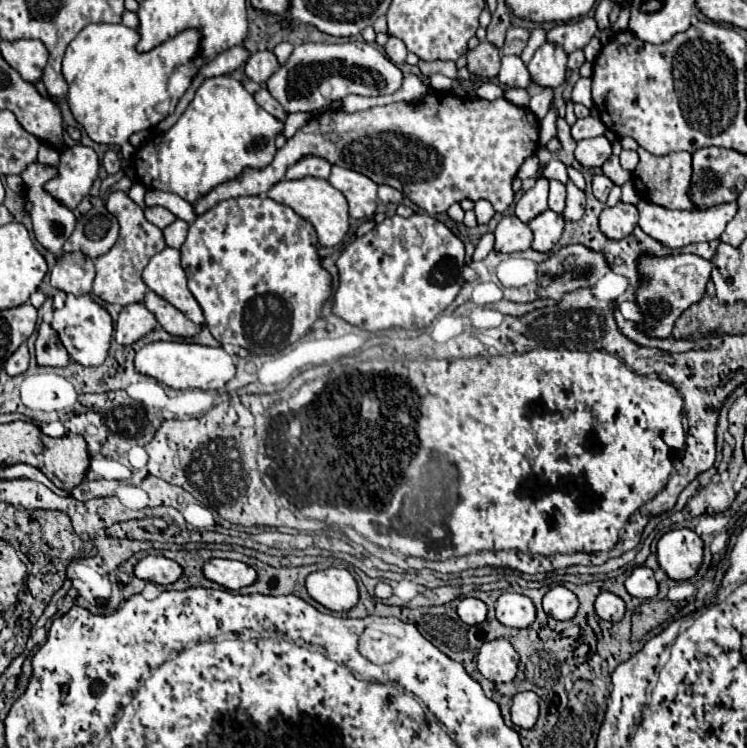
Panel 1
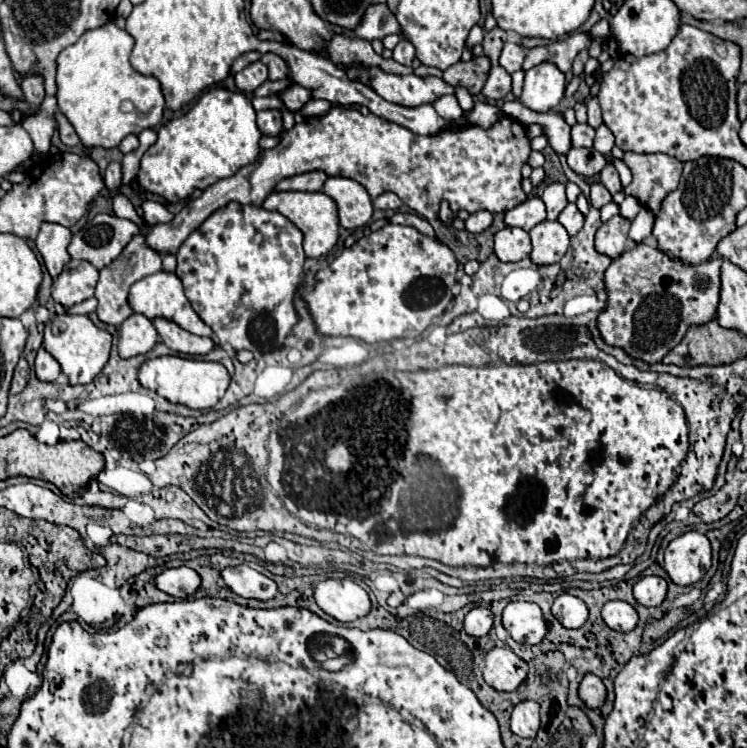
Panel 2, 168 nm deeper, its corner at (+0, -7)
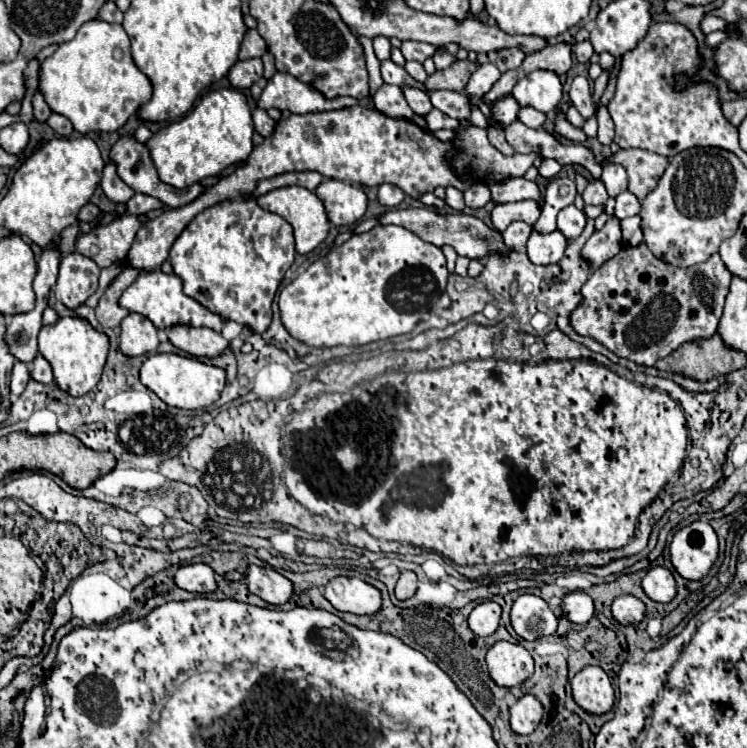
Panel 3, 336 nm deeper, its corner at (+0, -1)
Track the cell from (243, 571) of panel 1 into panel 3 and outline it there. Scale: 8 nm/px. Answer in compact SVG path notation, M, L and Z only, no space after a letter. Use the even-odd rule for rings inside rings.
M251 565L247 569L247 577L249 577L249 591L259 595L263 601L271 605L283 605L293 595L293 583L273 567Z

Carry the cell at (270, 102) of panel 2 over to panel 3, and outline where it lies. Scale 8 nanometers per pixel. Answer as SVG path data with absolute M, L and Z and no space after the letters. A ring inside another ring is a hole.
M275 73L267 87L261 93L261 99L257 101L257 107L269 109L275 107L279 111L291 111L297 115L315 113L315 111L335 111L353 107L359 101L353 97L341 97L341 99L325 99L315 87L309 87L309 83L303 83L299 79L293 79L293 75Z

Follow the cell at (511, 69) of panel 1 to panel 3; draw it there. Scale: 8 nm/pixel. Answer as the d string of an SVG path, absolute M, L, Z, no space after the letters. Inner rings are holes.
M493 63L479 65L477 71L469 77L463 93L465 95L477 95L477 97L481 97L485 91L489 91L489 87L493 87L493 83L497 83L499 77L501 77L501 73L499 73L499 69Z

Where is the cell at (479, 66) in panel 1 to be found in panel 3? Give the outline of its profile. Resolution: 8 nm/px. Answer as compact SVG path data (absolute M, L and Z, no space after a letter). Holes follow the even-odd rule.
M465 59L465 61L455 61L451 67L443 71L435 71L425 79L425 89L427 91L439 91L439 89L451 89L451 91L463 91L465 83L469 81L469 75L475 71L475 63Z

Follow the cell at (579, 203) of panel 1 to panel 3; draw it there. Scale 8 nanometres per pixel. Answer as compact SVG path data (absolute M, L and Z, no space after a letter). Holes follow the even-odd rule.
M567 205L559 211L557 215L557 229L567 237L567 239L575 239L581 235L585 227L585 215L575 207L575 205Z

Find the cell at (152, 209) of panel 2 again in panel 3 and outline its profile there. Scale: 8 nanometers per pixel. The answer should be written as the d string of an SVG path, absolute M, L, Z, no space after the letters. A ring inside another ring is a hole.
M137 193L133 199L127 201L127 205L125 205L125 215L143 215L143 213L149 213L149 211L159 209L159 207L163 207L159 199L151 197L151 195L141 195L141 193Z

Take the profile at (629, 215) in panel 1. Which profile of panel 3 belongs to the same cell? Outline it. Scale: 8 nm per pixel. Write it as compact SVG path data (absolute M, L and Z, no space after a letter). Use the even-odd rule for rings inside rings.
M613 217L605 223L605 227L601 231L595 231L591 235L591 239L585 243L585 247L581 249L581 259L585 263L589 263L591 271L601 267L605 261L609 261L611 257L615 257L623 247L621 241L621 227L619 227L619 219Z

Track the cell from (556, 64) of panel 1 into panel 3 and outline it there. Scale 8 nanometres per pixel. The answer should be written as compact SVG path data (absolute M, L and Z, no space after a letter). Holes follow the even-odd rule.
M533 71L525 79L521 79L511 95L521 107L533 107L537 111L549 113L561 101L561 81L553 71Z

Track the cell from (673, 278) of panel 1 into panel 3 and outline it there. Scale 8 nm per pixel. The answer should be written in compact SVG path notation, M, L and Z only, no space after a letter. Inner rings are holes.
M641 243L639 247L625 245L613 259L609 259L597 271L591 273L591 277L581 289L583 303L579 303L579 307L571 313L569 323L575 329L575 333L593 337L615 355L625 357L643 367L653 367L659 359L667 357L683 343L709 339L717 333L717 323L723 315L723 303L729 293L729 285L731 275L729 271L725 271L719 253L711 255L705 263L681 269L657 259L645 247L645 243Z

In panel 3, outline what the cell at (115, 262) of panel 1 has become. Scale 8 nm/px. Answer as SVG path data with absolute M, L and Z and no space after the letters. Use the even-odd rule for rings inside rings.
M125 263L123 273L109 285L109 289L105 291L105 295L101 297L101 301L99 301L97 309L95 309L95 315L97 315L97 321L103 327L111 327L111 329L119 327L121 319L125 319L129 315L129 311L125 311L123 307L119 307L117 301L119 301L121 293L137 279L137 275L139 275L139 271L133 269L133 267L129 267Z

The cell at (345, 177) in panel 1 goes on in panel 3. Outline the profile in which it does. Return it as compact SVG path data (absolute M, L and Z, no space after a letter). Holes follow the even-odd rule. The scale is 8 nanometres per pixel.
M327 179L315 189L315 193L325 205L329 223L335 227L353 225L365 215L367 195L361 187L337 179Z

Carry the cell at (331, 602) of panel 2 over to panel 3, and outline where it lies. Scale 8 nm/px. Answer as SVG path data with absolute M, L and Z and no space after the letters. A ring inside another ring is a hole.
M335 577L325 585L325 599L337 611L355 615L373 615L381 609L381 593L377 587L357 577Z

